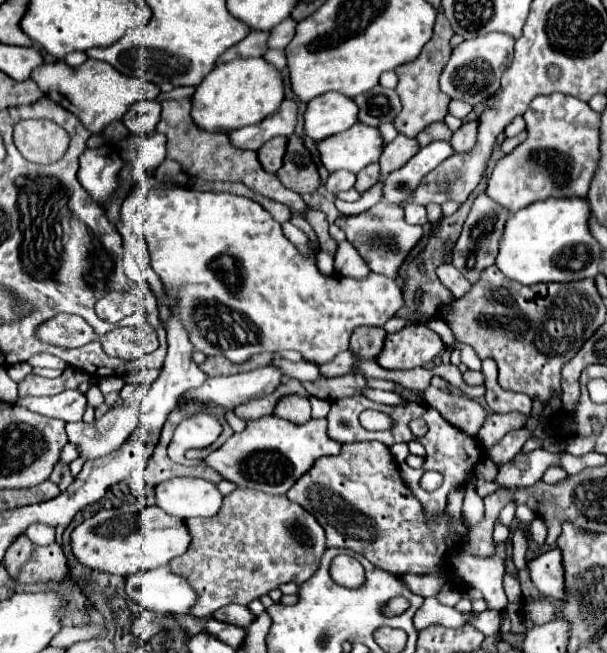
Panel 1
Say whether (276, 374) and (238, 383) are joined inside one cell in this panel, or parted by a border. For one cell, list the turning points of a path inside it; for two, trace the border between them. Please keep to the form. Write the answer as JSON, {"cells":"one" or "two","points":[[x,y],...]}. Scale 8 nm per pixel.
{"cells":"one","points":[[257,384]]}

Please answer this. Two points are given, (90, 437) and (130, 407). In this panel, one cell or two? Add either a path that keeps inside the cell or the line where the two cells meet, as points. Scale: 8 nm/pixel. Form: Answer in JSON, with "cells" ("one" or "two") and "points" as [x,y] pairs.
{"cells":"one","points":[[110,435]]}

